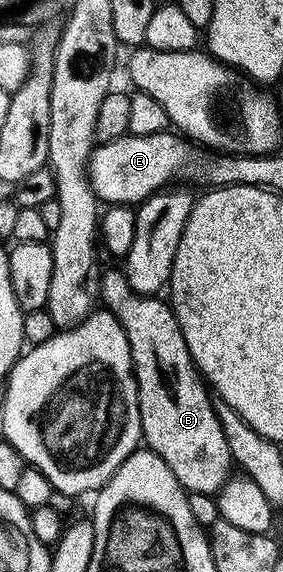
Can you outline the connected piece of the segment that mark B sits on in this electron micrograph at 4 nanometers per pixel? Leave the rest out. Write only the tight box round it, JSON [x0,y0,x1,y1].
[97,268,233,497]

